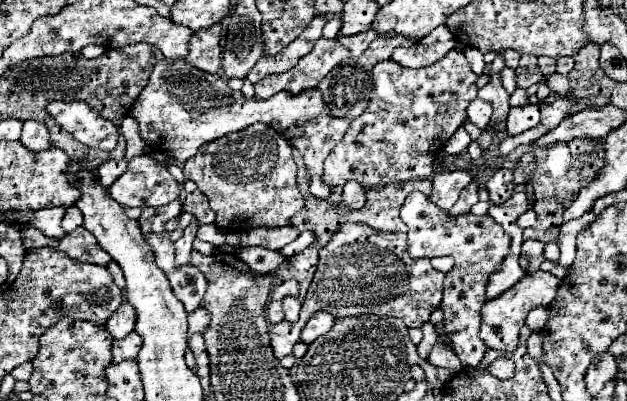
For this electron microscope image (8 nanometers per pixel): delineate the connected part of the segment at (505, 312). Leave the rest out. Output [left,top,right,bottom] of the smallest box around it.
[480,272,560,352]

